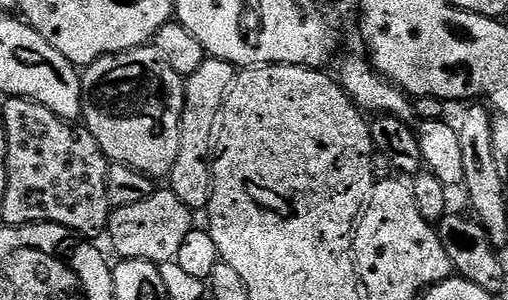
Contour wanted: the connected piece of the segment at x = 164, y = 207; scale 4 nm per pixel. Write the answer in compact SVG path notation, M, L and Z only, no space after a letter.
M156 191L144 203L132 203L132 207L114 209L110 215L108 234L119 258L144 259L161 263L177 258L180 243L192 227L192 210L169 191Z

